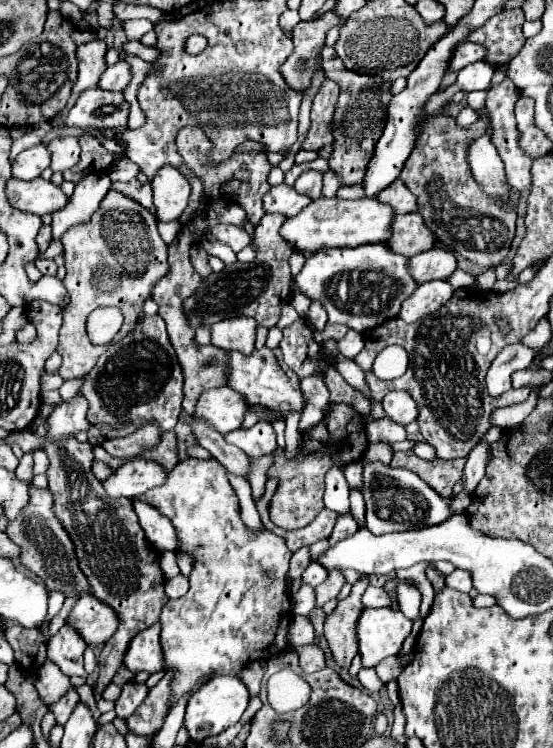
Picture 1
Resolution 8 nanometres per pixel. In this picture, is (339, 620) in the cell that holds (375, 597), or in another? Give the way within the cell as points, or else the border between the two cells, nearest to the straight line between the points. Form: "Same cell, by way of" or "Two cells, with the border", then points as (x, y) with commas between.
Two cells, with the border (365, 608), (365, 605), (363, 604), (363, 596), (366, 592), (366, 589), (369, 589), (371, 585)

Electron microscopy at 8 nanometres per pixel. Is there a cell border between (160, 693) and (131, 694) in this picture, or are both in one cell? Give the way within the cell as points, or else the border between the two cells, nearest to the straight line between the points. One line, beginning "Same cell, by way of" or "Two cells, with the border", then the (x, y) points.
Two cells, with the border (125, 720), (130, 715), (133, 715), (136, 709), (144, 702), (149, 689)

